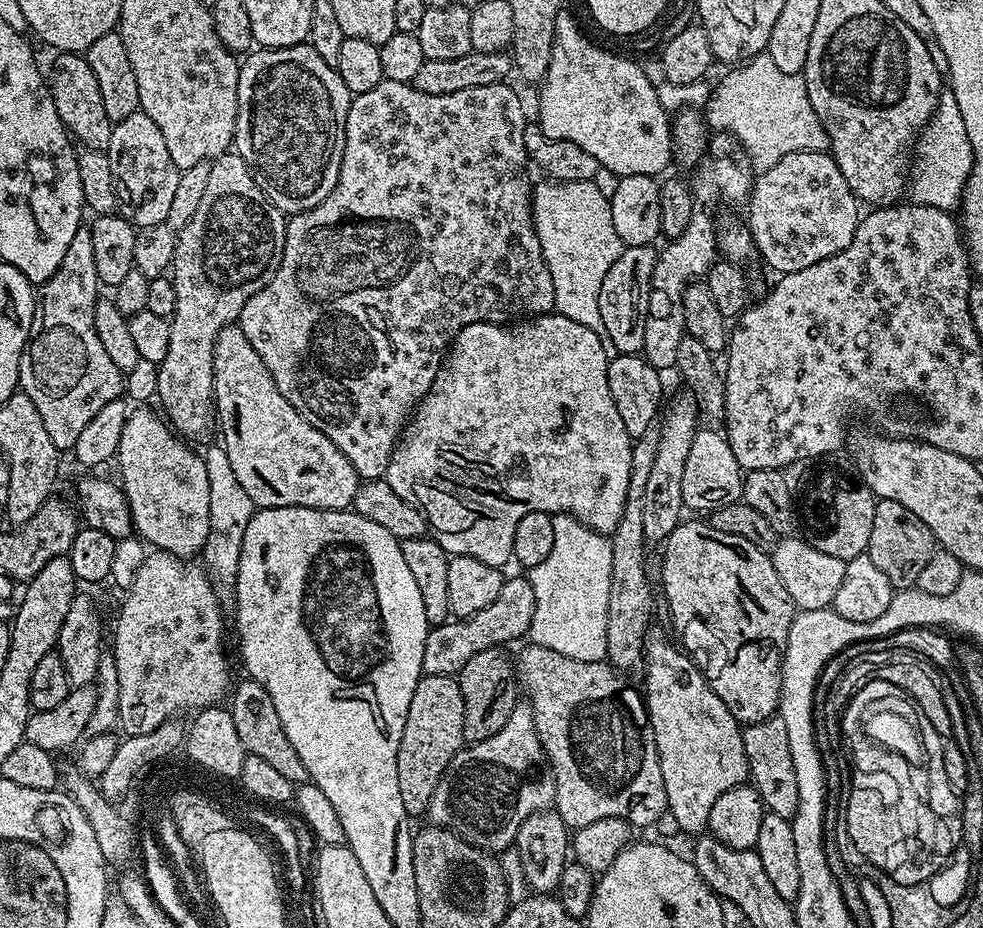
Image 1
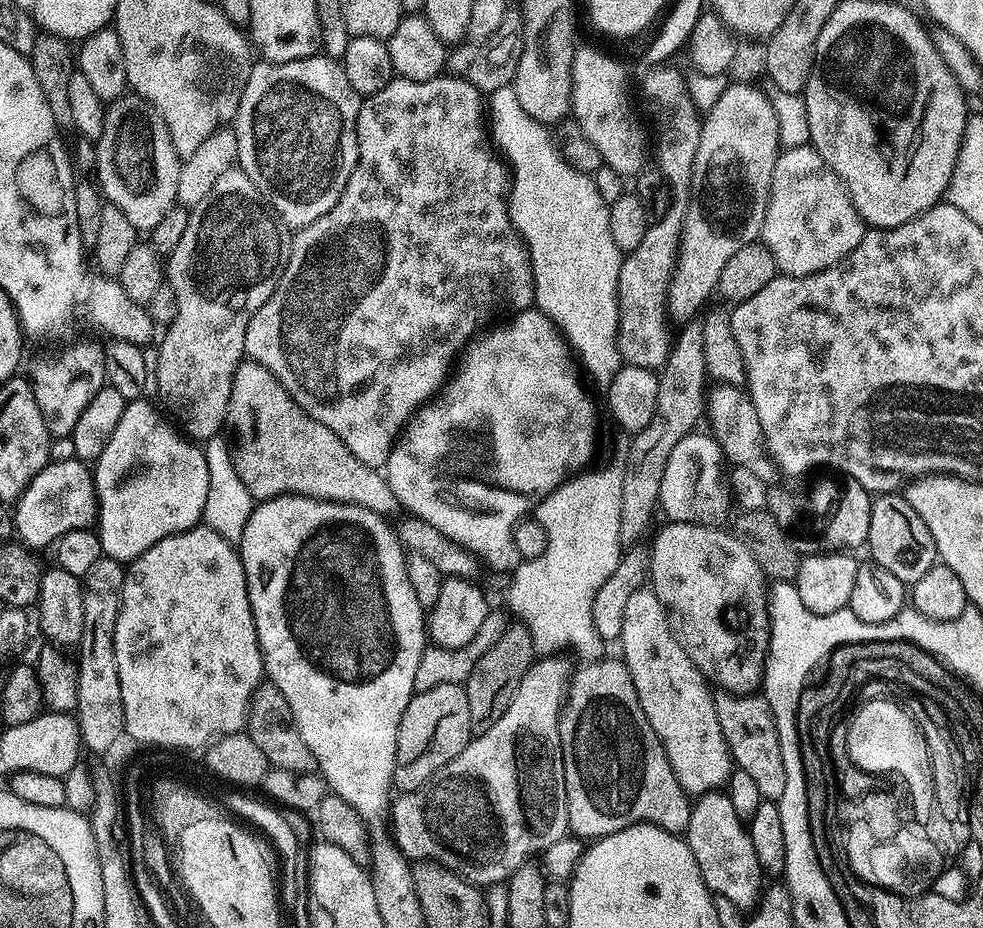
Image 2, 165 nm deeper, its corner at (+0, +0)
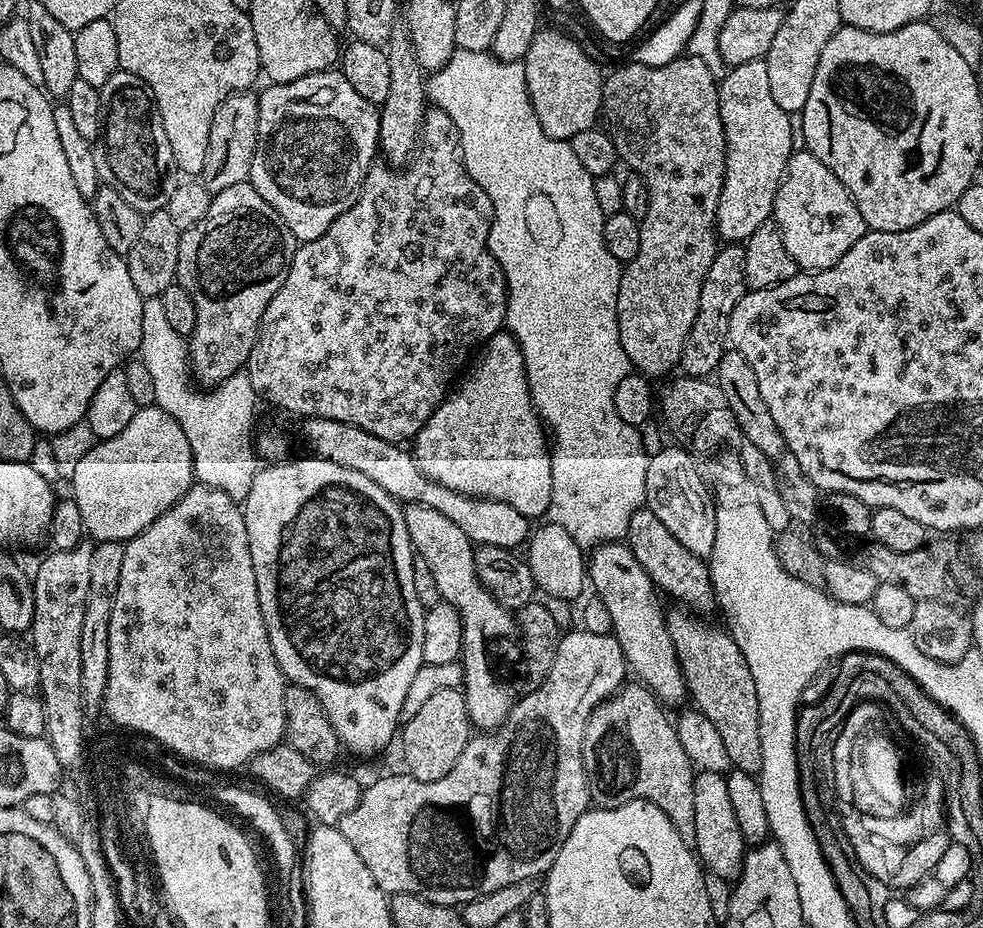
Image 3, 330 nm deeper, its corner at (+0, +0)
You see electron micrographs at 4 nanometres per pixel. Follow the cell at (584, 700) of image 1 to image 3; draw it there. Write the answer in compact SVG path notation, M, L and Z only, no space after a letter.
M628 682L621 687L620 691L611 696L610 699L602 701L590 714L590 718L586 722L586 734L582 738L582 766L585 770L586 782L588 783L589 801L597 808L617 808L631 800L648 800L654 806L658 806L658 810L662 810L666 814L666 818L670 818L670 822L674 826L674 830L678 830L678 838L682 838L682 842L686 842L686 846L691 849L696 847L696 839L694 838L694 778L696 772L694 765L687 756L686 751L682 748L682 743L678 740L675 723L666 713L665 705L657 700L654 693L639 682Z

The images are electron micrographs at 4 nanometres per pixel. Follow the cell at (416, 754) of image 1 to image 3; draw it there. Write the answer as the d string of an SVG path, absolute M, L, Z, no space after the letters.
M460 688L437 690L414 714L414 718L403 721L398 736L400 748L404 751L407 775L422 782L434 782L450 774L454 762L458 762L462 750L466 750L474 729L468 720L466 698Z

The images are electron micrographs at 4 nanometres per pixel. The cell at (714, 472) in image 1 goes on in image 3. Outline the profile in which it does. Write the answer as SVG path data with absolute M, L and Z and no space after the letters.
M673 446L674 448L664 448L661 450L661 452L652 452L651 455L649 455L648 457L648 465L646 466L646 498L644 499L644 503L645 505L651 510L651 512L654 514L654 518L658 518L658 522L662 522L662 526L666 526L666 530L670 530L670 534L674 534L674 538L678 538L678 542L682 545L682 546L686 546L686 550L690 550L690 554L694 554L695 556L703 556L705 558L711 557L712 555L712 551L714 550L714 530L716 529L716 510L718 507L717 501L712 501L712 496L710 493L708 493L708 484L709 481L706 479L705 476L705 480L704 481L704 476L702 473L700 473L700 468L698 465L696 465L696 461L697 457L695 455L693 455L692 452L690 452L688 449L681 447L681 446Z

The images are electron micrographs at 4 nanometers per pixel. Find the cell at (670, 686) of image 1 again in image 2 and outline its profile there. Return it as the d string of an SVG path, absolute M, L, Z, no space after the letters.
M645 586L630 594L618 647L624 651L622 659L630 670L634 690L638 690L642 714L646 714L646 722L650 722L658 734L685 792L699 794L723 789L734 765L722 726L718 726L713 689L708 689L709 681L700 673L698 666L694 666L672 633L668 613L651 587Z

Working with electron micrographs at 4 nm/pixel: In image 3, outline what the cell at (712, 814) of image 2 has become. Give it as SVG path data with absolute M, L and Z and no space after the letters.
M697 771L694 778L694 849L701 865L718 878L735 882L744 865L746 845L726 791L728 777L722 773Z

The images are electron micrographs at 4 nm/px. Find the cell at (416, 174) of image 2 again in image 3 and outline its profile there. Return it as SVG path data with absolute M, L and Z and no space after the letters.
M435 106L429 107L424 114L422 147L411 163L403 170L397 170L387 162L373 163L372 169L364 179L364 189L360 191L358 202L354 202L350 210L338 214L338 218L330 222L330 230L326 230L326 234L303 241L297 247L290 262L290 270L286 274L286 282L282 282L282 290L278 290L278 294L270 298L270 306L266 306L266 314L262 314L256 341L246 365L257 397L261 401L269 400L274 407L281 408L284 412L293 412L294 415L300 416L299 418L332 418L334 422L358 426L391 444L403 445L411 441L418 434L418 430L426 426L430 414L434 414L436 407L444 401L450 388L448 380L455 381L461 369L469 363L473 353L505 327L508 287L502 274L502 266L498 266L494 254L488 249L491 225L492 203L486 190L482 190L482 186L478 186L478 182L470 178L464 159L460 157L459 130L454 126L450 114Z

